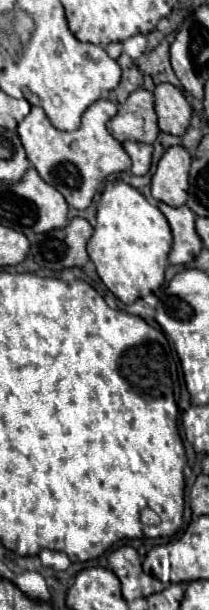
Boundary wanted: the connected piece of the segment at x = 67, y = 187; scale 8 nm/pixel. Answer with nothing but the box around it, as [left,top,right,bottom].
[17,99,131,209]

